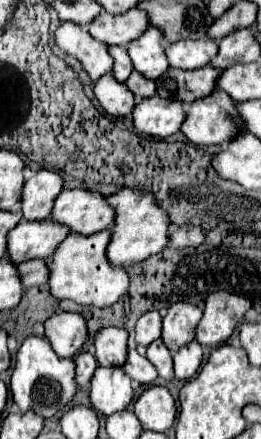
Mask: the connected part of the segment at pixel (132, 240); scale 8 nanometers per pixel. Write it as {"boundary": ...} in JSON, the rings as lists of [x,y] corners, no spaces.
{"boundary":[[[119,189],[115,195],[107,197],[109,205],[117,211],[115,227],[111,229],[111,243],[107,247],[107,257],[111,265],[129,265],[139,263],[155,253],[161,253],[169,243],[169,225],[171,219],[167,219],[167,211],[163,211],[157,205],[155,195],[151,191],[135,191],[135,189]]]}

